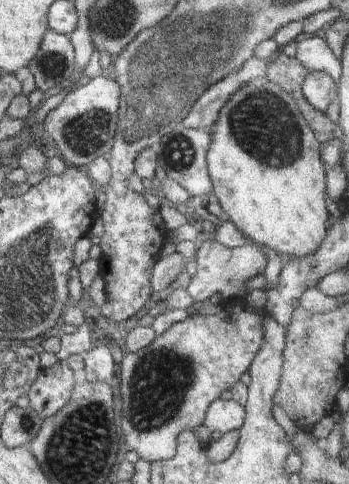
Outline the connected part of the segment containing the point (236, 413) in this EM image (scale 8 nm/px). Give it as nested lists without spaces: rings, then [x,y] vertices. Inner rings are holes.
[[[214,400],[206,410],[203,426],[213,432],[228,433],[229,431],[238,431],[245,420],[245,409],[231,400]]]

